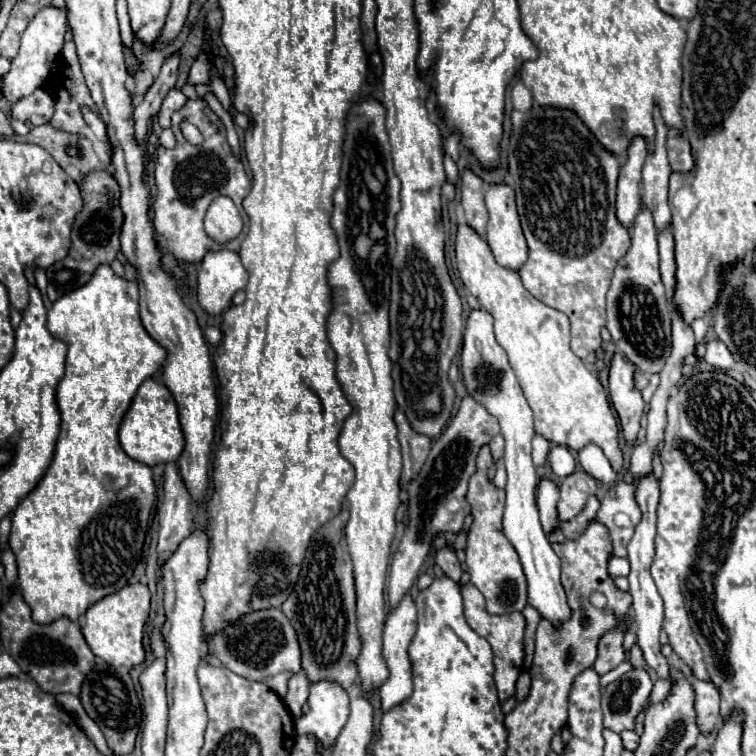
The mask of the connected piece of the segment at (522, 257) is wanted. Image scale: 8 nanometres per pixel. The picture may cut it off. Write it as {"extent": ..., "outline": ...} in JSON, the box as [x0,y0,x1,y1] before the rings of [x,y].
{"extent":[486,185,528,271],"outline":[[[490,185],[486,191],[488,209],[488,235],[486,241],[498,265],[520,271],[528,259],[528,245],[520,227],[514,191],[510,185]]]}

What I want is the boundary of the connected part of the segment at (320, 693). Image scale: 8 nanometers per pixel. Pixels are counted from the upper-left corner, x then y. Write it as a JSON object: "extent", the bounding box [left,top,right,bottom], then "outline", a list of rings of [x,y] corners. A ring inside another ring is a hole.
{"extent":[294,681,350,749],"outline":[[[320,681],[310,685],[308,705],[310,705],[310,711],[294,723],[296,733],[314,735],[322,749],[334,747],[350,715],[348,693],[336,683]]]}

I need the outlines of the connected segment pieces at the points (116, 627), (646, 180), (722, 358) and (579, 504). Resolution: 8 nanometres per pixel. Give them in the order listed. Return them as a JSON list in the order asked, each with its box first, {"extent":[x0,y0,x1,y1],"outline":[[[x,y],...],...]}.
[{"extent":[82,583,150,667],"outline":[[[132,583],[122,587],[120,591],[106,595],[100,603],[94,603],[86,611],[86,621],[82,633],[92,649],[92,653],[104,659],[112,667],[134,667],[144,663],[144,625],[150,611],[150,591],[142,583]]]},{"extent":[642,111,672,231],"outline":[[[660,111],[654,113],[656,125],[656,147],[648,155],[644,169],[642,169],[642,205],[654,215],[654,225],[658,231],[672,225],[672,213],[668,207],[668,179],[672,169],[666,159],[666,133],[668,127],[664,125]]]},{"extent":[704,341,734,371],"outline":[[[708,341],[706,343],[704,361],[708,365],[712,365],[714,369],[720,369],[720,371],[726,371],[726,369],[732,369],[734,367],[732,353],[728,351],[728,347],[722,341]]]},{"extent":[558,471,596,521],"outline":[[[574,471],[560,485],[560,501],[558,501],[558,519],[570,521],[574,519],[586,505],[588,497],[596,493],[596,479],[592,479],[584,471]]]}]

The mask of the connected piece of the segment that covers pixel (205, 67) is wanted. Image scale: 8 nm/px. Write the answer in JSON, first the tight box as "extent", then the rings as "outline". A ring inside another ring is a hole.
{"extent":[190,53,210,85],"outline":[[[200,53],[200,57],[194,61],[192,71],[190,71],[190,83],[200,85],[200,83],[208,83],[208,75],[210,75],[210,61],[206,53]]]}

